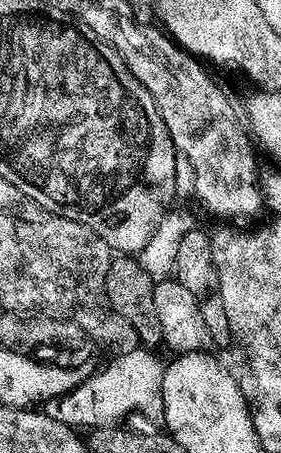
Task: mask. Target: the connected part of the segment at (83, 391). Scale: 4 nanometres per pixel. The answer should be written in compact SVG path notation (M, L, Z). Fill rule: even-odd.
M139 347L127 353L117 354L107 365L105 362L98 372L92 375L90 381L80 383L75 390L64 394L63 397L48 399L44 404L45 413L75 431L114 427L121 422L118 421L121 417L134 412L143 413L154 424L151 426L161 426L164 421L162 394L164 365L150 353L153 352L149 348Z

